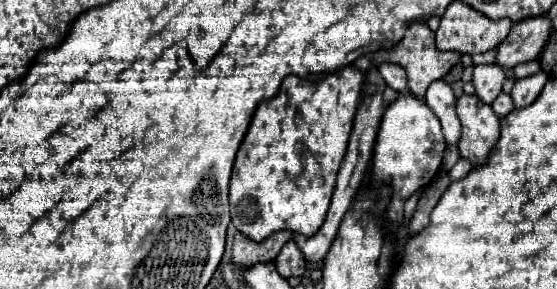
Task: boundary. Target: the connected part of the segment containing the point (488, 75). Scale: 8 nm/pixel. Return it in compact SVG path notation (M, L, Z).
M497 64L475 66L475 74L473 74L475 94L485 104L493 104L493 100L501 94L503 82L505 82L505 72L501 66L497 66Z

